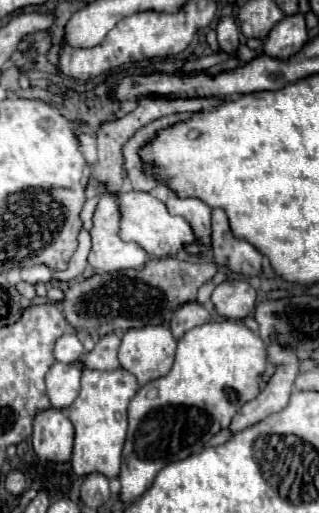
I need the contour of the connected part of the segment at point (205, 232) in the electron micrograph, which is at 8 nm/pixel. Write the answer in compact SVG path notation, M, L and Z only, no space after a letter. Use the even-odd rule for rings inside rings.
M169 189L165 205L171 215L181 215L183 219L187 219L191 223L191 227L195 227L195 231L199 231L199 235L203 235L203 243L199 243L199 247L185 247L189 253L201 253L203 249L211 247L209 245L211 207L207 203L203 203L199 199L183 199L173 189Z

